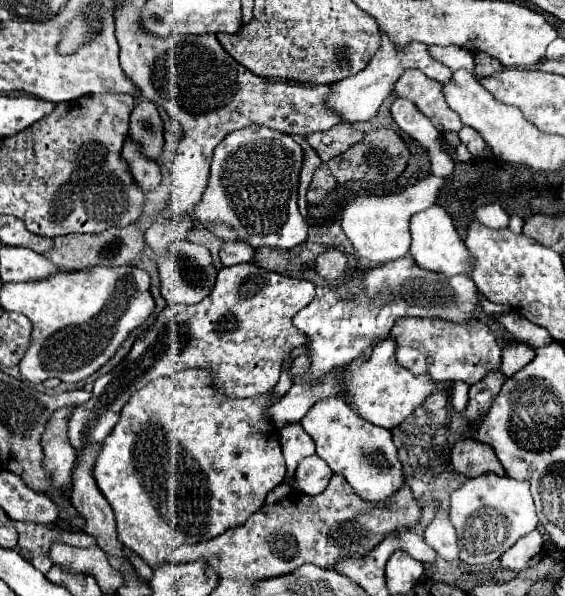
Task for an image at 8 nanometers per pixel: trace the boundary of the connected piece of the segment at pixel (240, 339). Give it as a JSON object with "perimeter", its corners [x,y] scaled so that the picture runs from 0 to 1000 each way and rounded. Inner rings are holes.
{"perimeter":[[[446,441],[393,448],[389,458],[393,458],[393,468],[386,468],[379,488],[361,505],[347,512],[297,512],[276,535],[273,552],[255,555],[241,569],[227,599],[216,609],[209,609],[195,622],[195,629],[181,629],[166,639],[166,656],[159,673],[135,680],[120,696],[117,733],[135,757],[145,757],[159,747],[177,747],[209,710],[212,690],[237,663],[237,656],[244,656],[248,649],[255,649],[258,643],[280,633],[308,629],[336,616],[365,616],[382,629],[386,649],[393,649],[396,659],[411,666],[450,666],[478,656],[492,643],[499,599],[517,586],[542,579],[542,565],[535,565],[535,555],[520,552],[517,532],[559,498],[559,482],[542,468],[499,465],[492,458],[478,458]]]}

